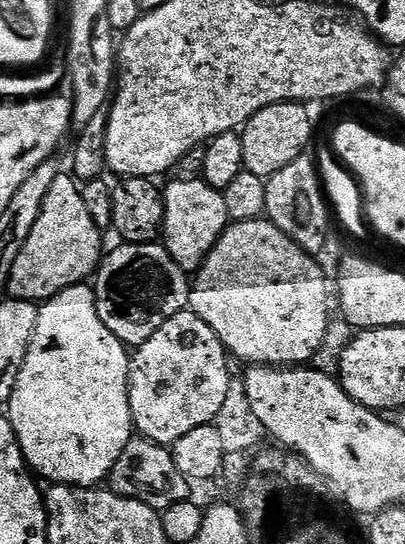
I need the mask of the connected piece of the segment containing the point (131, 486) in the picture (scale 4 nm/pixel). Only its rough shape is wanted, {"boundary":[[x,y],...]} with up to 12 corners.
{"boundary":[[133,436],[106,482],[161,512],[188,501],[171,449]]}

